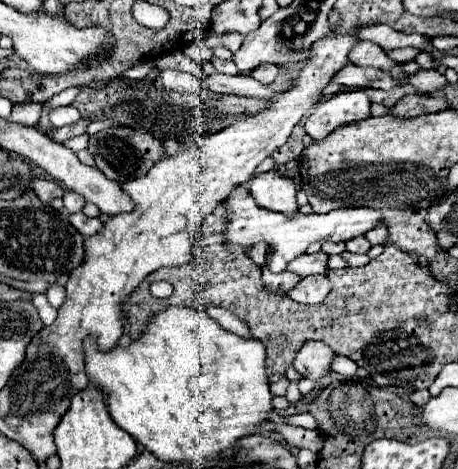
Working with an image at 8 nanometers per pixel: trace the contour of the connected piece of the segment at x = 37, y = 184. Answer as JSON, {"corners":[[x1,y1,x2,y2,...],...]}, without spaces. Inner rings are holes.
{"corners":[[34,178,34,182,30,184,32,190,42,198,42,202,52,202,54,198,61,198,64,194,64,188,52,180,44,180,44,178]]}

